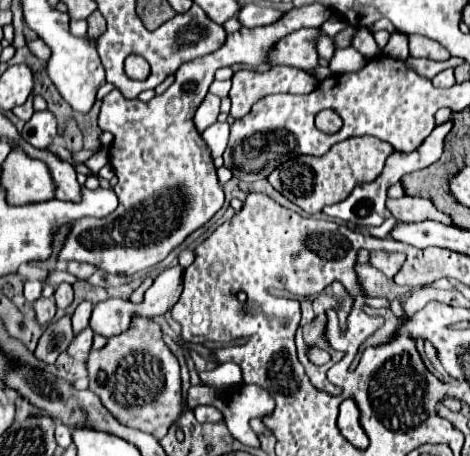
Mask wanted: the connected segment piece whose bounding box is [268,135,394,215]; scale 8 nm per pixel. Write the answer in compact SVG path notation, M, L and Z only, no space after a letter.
M368 135L352 137L336 143L336 147L330 147L330 151L320 157L298 155L296 159L288 159L288 163L282 163L276 167L276 171L272 171L272 175L268 175L268 181L286 199L314 215L320 213L322 207L346 199L356 185L376 181L376 177L382 173L386 157L392 151L392 145L380 139L372 139Z

